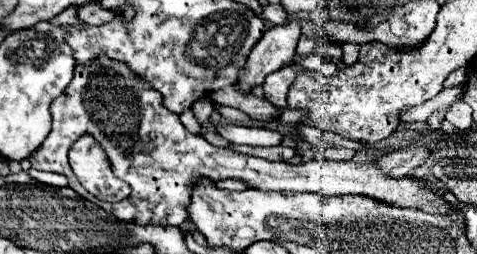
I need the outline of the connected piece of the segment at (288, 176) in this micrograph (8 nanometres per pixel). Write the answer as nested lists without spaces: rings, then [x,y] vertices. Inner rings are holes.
[[[96,57],[90,65],[78,65],[74,79],[50,105],[52,131],[40,145],[38,153],[32,157],[32,167],[40,171],[52,171],[68,177],[68,187],[72,187],[84,199],[96,203],[106,213],[114,215],[124,223],[138,225],[176,225],[180,227],[190,215],[188,205],[192,197],[192,187],[202,181],[218,179],[238,179],[250,189],[260,191],[314,191],[322,195],[366,195],[376,201],[388,203],[392,207],[420,209],[424,213],[450,215],[454,209],[424,183],[412,177],[390,177],[378,169],[376,163],[338,163],[338,161],[306,161],[300,165],[284,161],[266,161],[252,155],[240,155],[230,149],[210,145],[202,135],[192,135],[180,123],[180,117],[166,113],[162,109],[162,99],[146,81],[138,81],[126,65],[110,61],[106,57]],[[90,133],[104,149],[110,159],[114,159],[116,177],[124,179],[132,187],[132,195],[116,205],[104,203],[82,189],[74,171],[68,165],[68,151],[72,143],[82,135]]]

